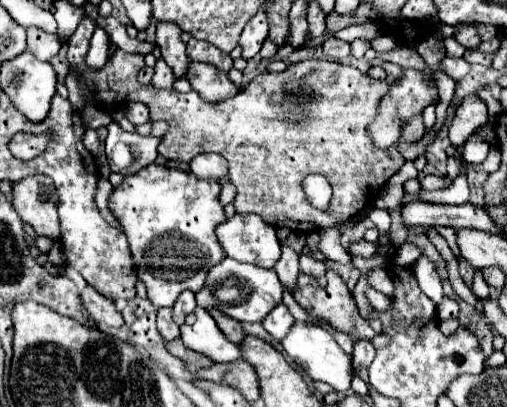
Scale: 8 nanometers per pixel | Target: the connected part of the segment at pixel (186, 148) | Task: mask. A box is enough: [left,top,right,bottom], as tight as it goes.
[65,17,425,233]

